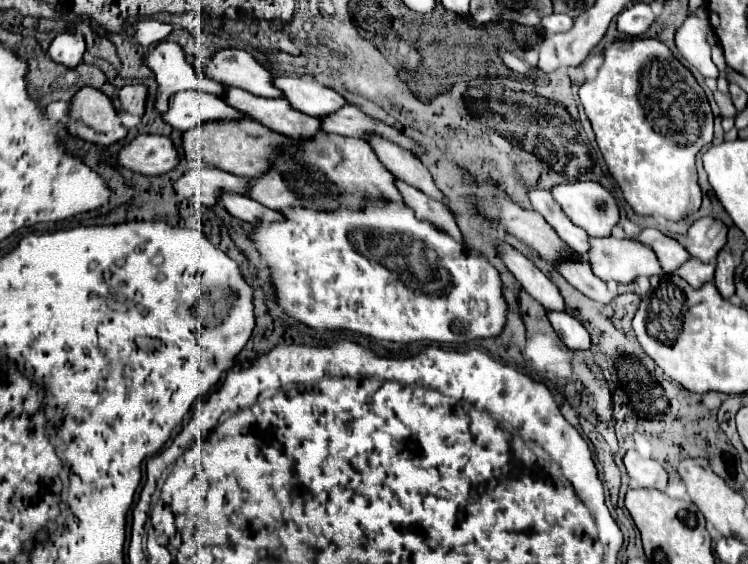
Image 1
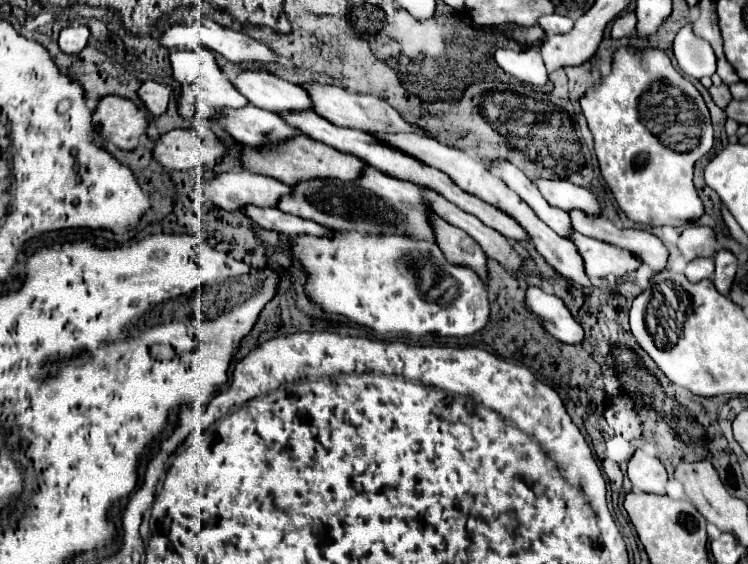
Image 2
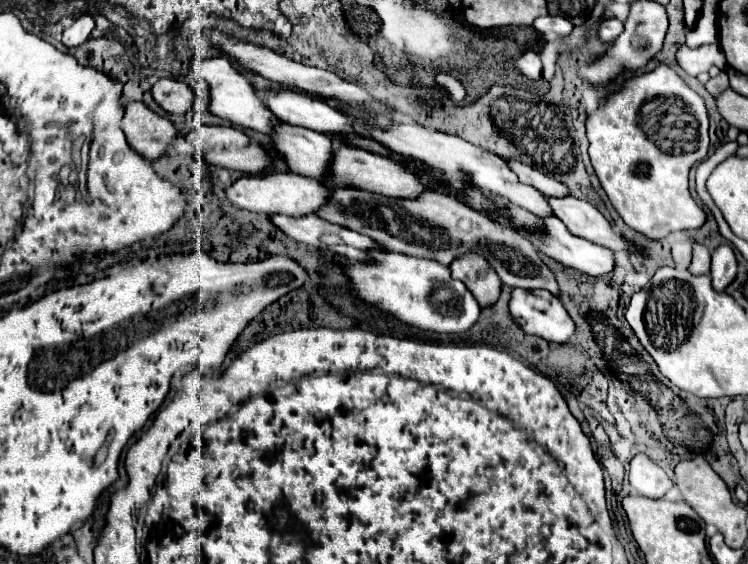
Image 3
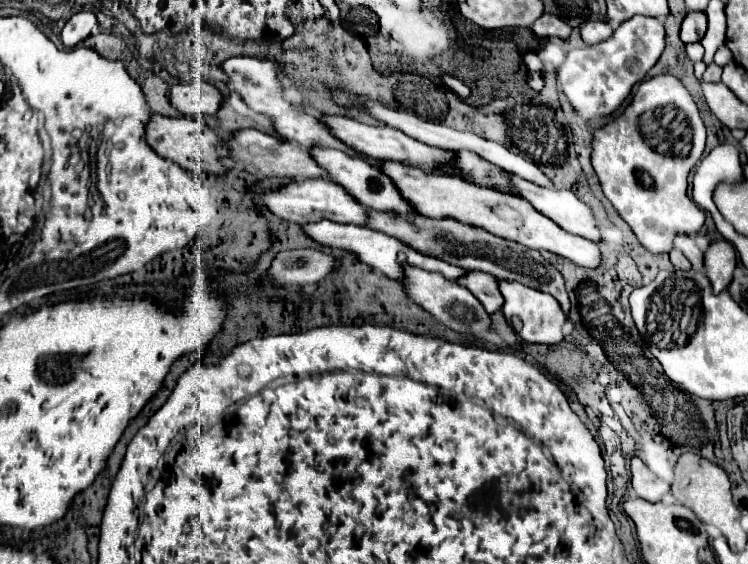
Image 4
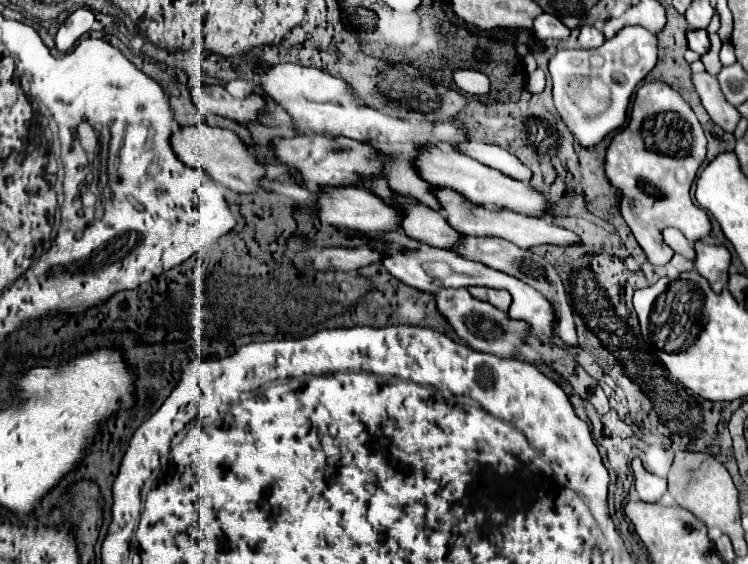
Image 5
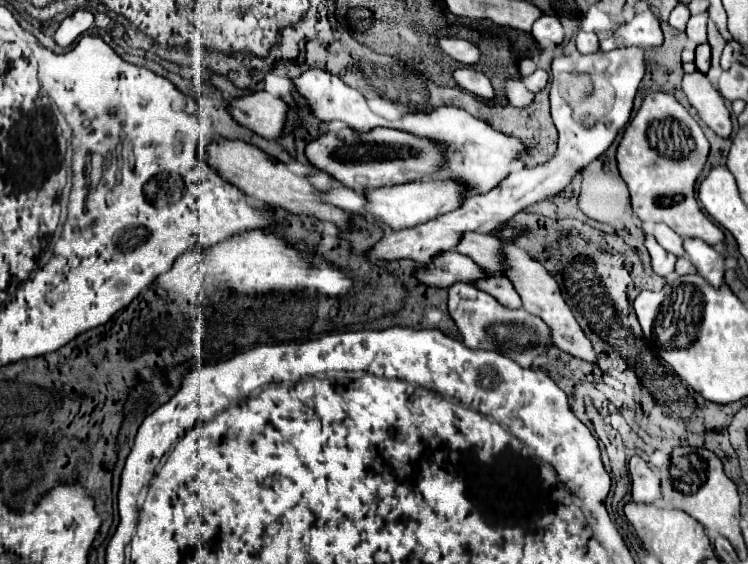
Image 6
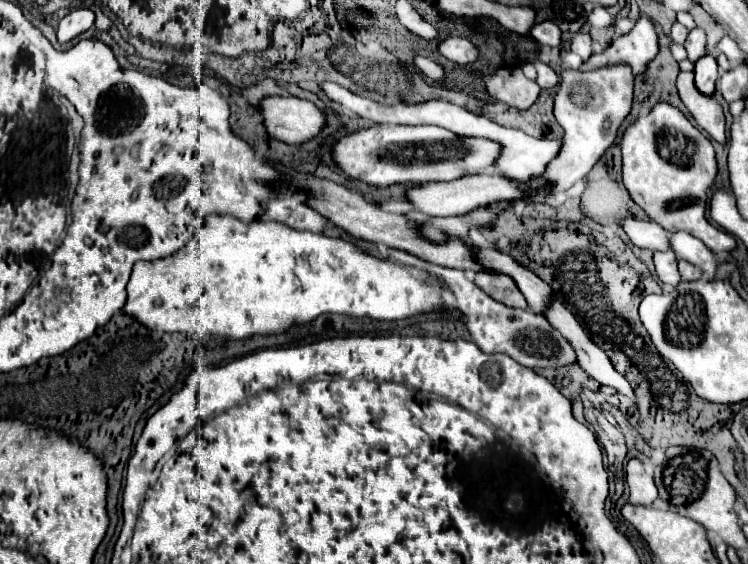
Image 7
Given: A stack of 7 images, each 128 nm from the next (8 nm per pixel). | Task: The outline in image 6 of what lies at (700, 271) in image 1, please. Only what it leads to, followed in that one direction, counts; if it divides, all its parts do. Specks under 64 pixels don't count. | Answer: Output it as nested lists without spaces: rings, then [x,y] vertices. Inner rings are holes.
[[[654,224],[654,226],[652,226],[652,234],[656,236],[658,244],[660,244],[664,250],[668,250],[668,252],[672,252],[672,254],[676,254],[676,256],[684,256],[682,238],[680,238],[672,228],[668,228],[666,224]]]

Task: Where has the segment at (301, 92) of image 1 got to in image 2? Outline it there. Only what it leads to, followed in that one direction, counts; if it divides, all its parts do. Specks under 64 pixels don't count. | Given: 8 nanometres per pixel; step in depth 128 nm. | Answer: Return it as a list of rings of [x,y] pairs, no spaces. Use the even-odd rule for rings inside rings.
[[[308,82],[302,84],[302,88],[312,96],[312,110],[326,120],[330,120],[336,126],[348,126],[364,132],[414,132],[418,130],[414,124],[408,124],[402,120],[402,116],[382,98],[370,96],[370,94],[354,94],[340,86],[320,84],[320,82]]]

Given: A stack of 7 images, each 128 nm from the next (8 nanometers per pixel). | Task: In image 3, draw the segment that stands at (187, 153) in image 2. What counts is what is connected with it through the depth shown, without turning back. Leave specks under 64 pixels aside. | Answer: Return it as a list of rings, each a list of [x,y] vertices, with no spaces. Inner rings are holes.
[[[198,122],[196,128],[192,132],[188,132],[184,138],[186,138],[186,142],[192,144],[192,148],[194,148],[192,154],[198,162],[208,162],[208,164],[238,170],[238,172],[244,172],[244,174],[262,172],[276,158],[274,154],[270,156],[260,144],[252,142],[244,132],[240,132],[236,128],[228,128],[228,126],[208,126],[208,124]]]

